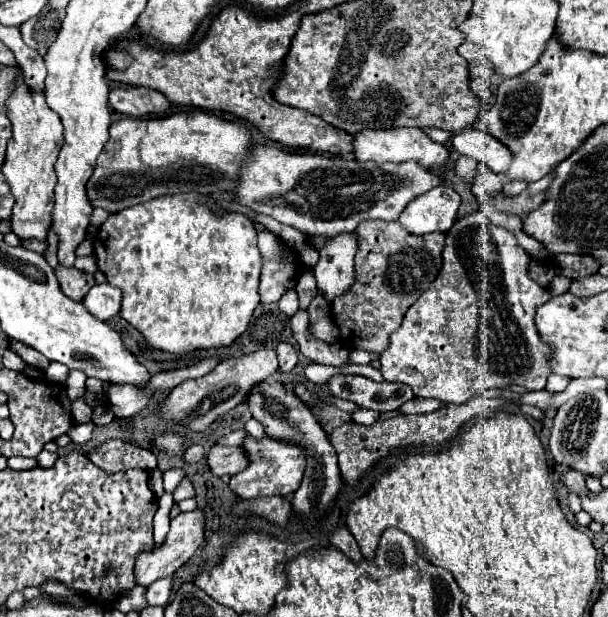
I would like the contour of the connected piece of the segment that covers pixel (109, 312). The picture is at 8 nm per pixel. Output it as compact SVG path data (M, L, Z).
M95 284L83 298L83 306L99 320L113 318L121 308L121 290L111 284Z

